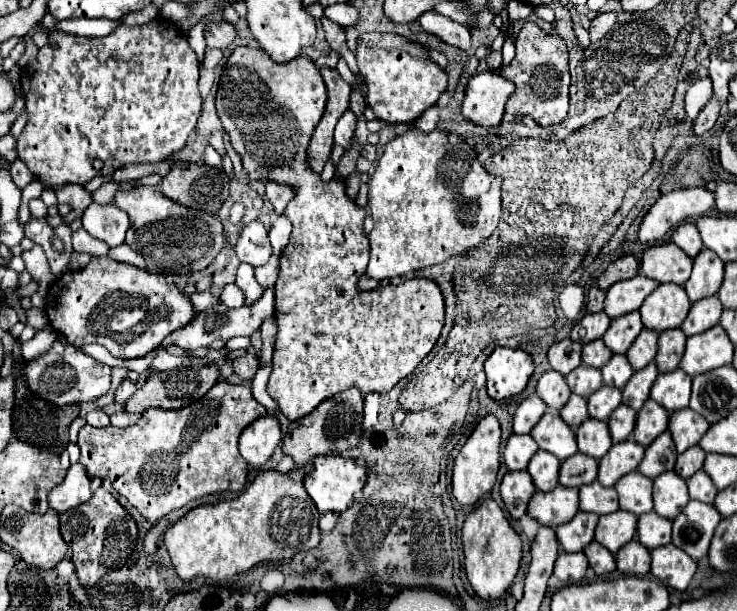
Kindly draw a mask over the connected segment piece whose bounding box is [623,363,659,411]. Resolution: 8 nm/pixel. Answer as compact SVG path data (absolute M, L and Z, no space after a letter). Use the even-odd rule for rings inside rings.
M649 363L645 369L635 371L623 389L623 403L629 405L631 409L639 411L643 407L643 403L649 399L649 391L651 391L651 385L653 385L657 373L659 371L657 371L655 363Z

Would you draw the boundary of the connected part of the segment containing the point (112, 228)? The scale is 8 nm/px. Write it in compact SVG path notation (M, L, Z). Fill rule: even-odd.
M91 203L83 213L83 229L99 239L105 241L109 247L117 247L125 241L125 233L129 229L129 217L117 205L97 205Z

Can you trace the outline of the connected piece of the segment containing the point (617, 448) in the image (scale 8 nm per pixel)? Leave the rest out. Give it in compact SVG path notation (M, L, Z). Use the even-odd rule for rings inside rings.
M633 439L623 441L623 443L615 443L607 455L599 461L599 477L597 481L605 487L613 487L623 475L631 473L637 469L637 465L643 459L645 449L635 443Z

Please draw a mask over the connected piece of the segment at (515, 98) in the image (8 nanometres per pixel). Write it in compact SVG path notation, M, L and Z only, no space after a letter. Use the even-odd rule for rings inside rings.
M525 21L523 29L515 37L517 55L501 75L515 83L515 93L507 103L507 113L531 117L541 127L557 125L569 111L569 53L567 43L559 35L543 33L533 21Z

